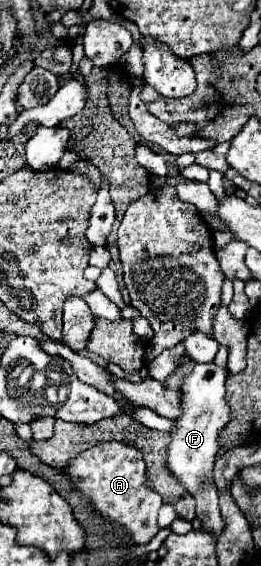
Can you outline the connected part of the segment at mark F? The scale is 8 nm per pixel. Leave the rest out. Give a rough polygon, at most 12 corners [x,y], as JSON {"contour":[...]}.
{"contour":[[227,365],[181,381],[169,471],[215,539],[225,527],[213,481],[229,423]]}

